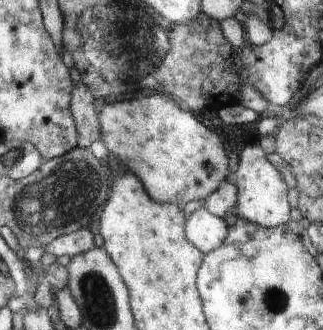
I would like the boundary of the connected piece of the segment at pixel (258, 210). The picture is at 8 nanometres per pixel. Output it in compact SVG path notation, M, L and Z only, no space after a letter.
M259 142L246 144L237 152L239 163L233 175L234 184L238 189L235 213L249 223L257 223L259 227L271 229L285 226L291 219L291 211L287 201L287 187L281 173L267 161L266 153L261 149Z

